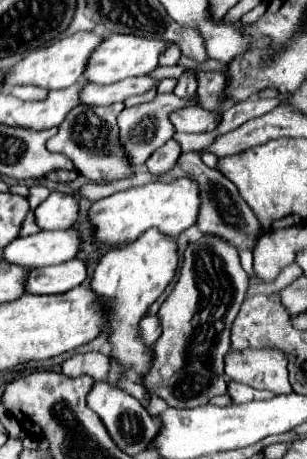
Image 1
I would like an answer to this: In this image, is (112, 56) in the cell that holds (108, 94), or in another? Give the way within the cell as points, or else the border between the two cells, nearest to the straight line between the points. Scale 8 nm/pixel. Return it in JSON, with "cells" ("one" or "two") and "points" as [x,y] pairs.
{"cells":"two","points":[[88,82],[97,85],[112,85],[113,83],[118,83],[119,81],[122,81],[123,79],[128,79],[129,77],[148,76]]}

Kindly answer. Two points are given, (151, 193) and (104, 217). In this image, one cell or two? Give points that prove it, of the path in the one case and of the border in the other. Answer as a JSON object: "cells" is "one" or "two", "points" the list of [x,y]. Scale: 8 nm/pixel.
{"cells":"one","points":[[114,217]]}

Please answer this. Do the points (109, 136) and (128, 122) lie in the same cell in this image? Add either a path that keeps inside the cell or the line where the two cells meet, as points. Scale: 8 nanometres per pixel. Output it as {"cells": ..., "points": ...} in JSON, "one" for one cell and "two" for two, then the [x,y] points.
{"cells":"two","points":[[126,107],[118,116],[120,142],[127,150],[130,162],[136,168]]}

